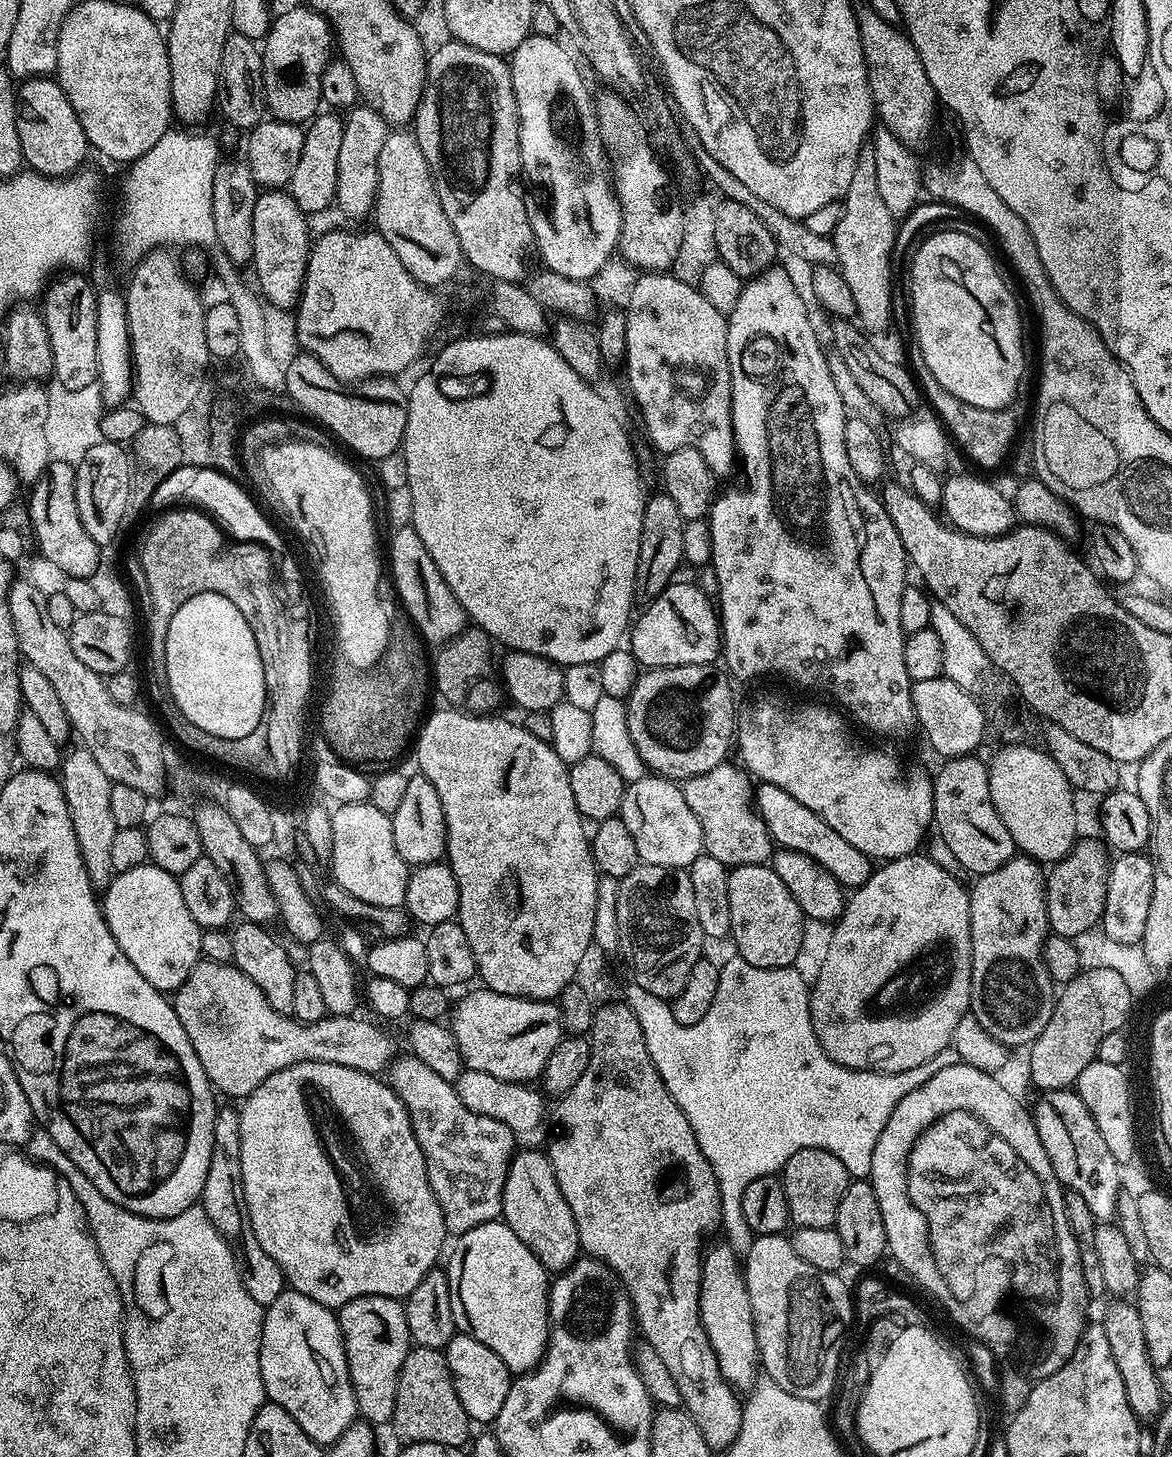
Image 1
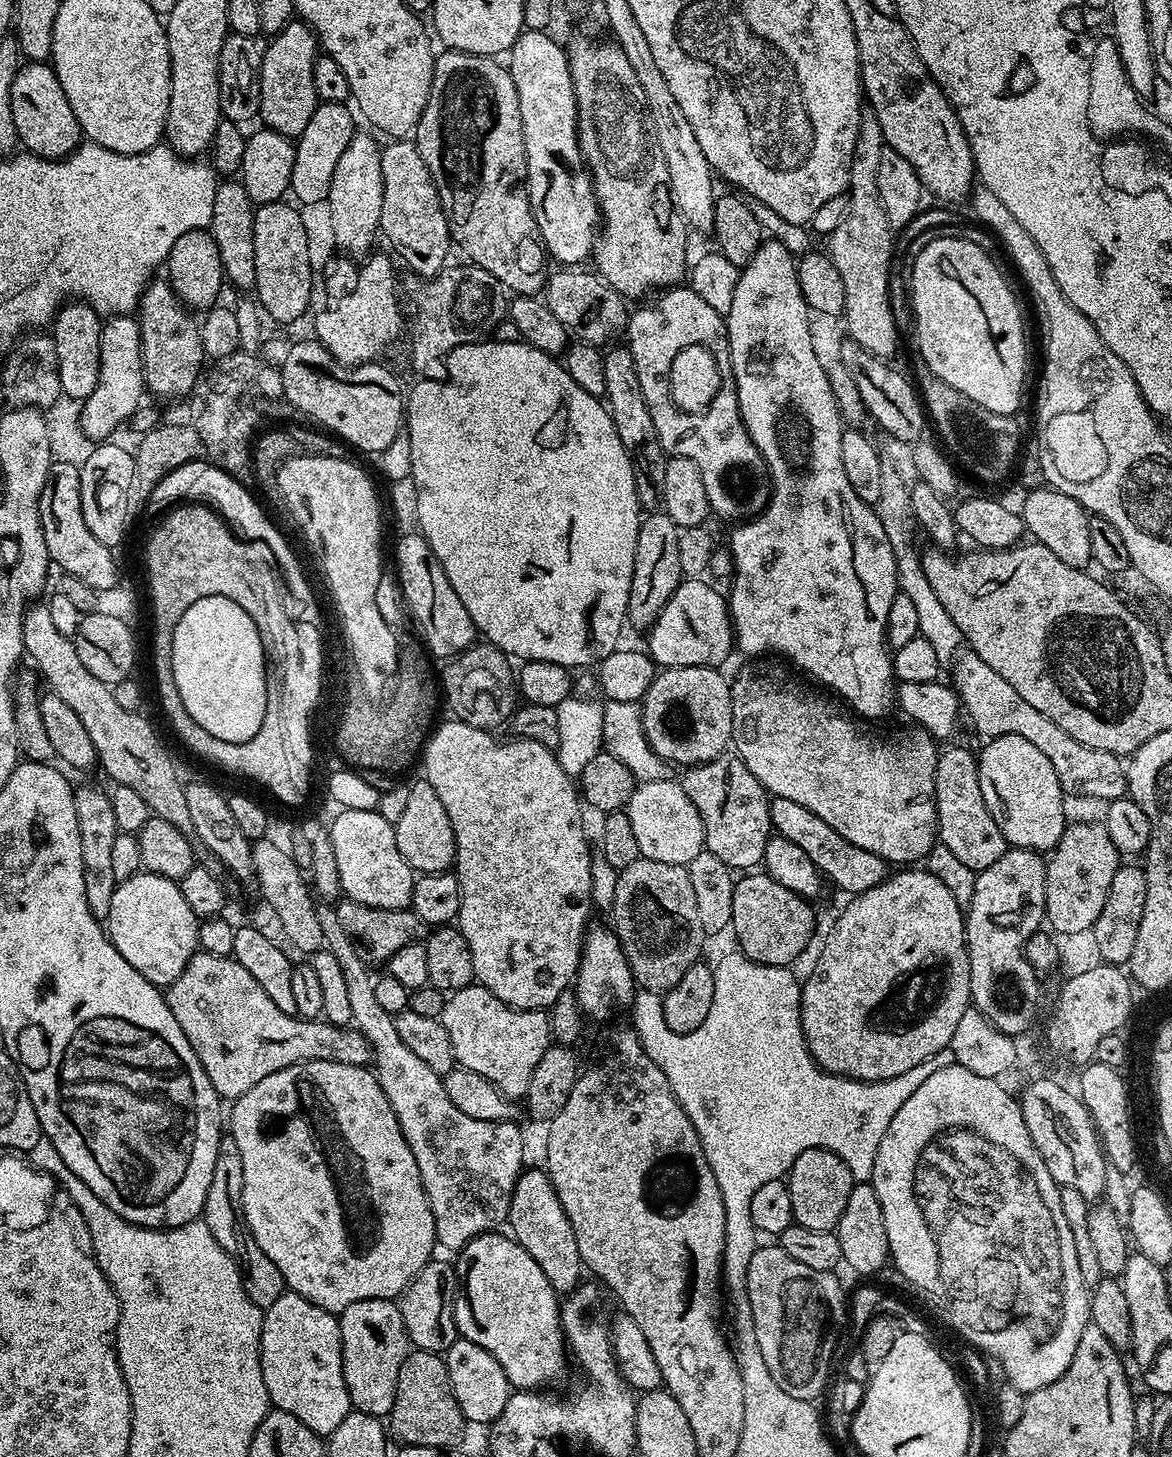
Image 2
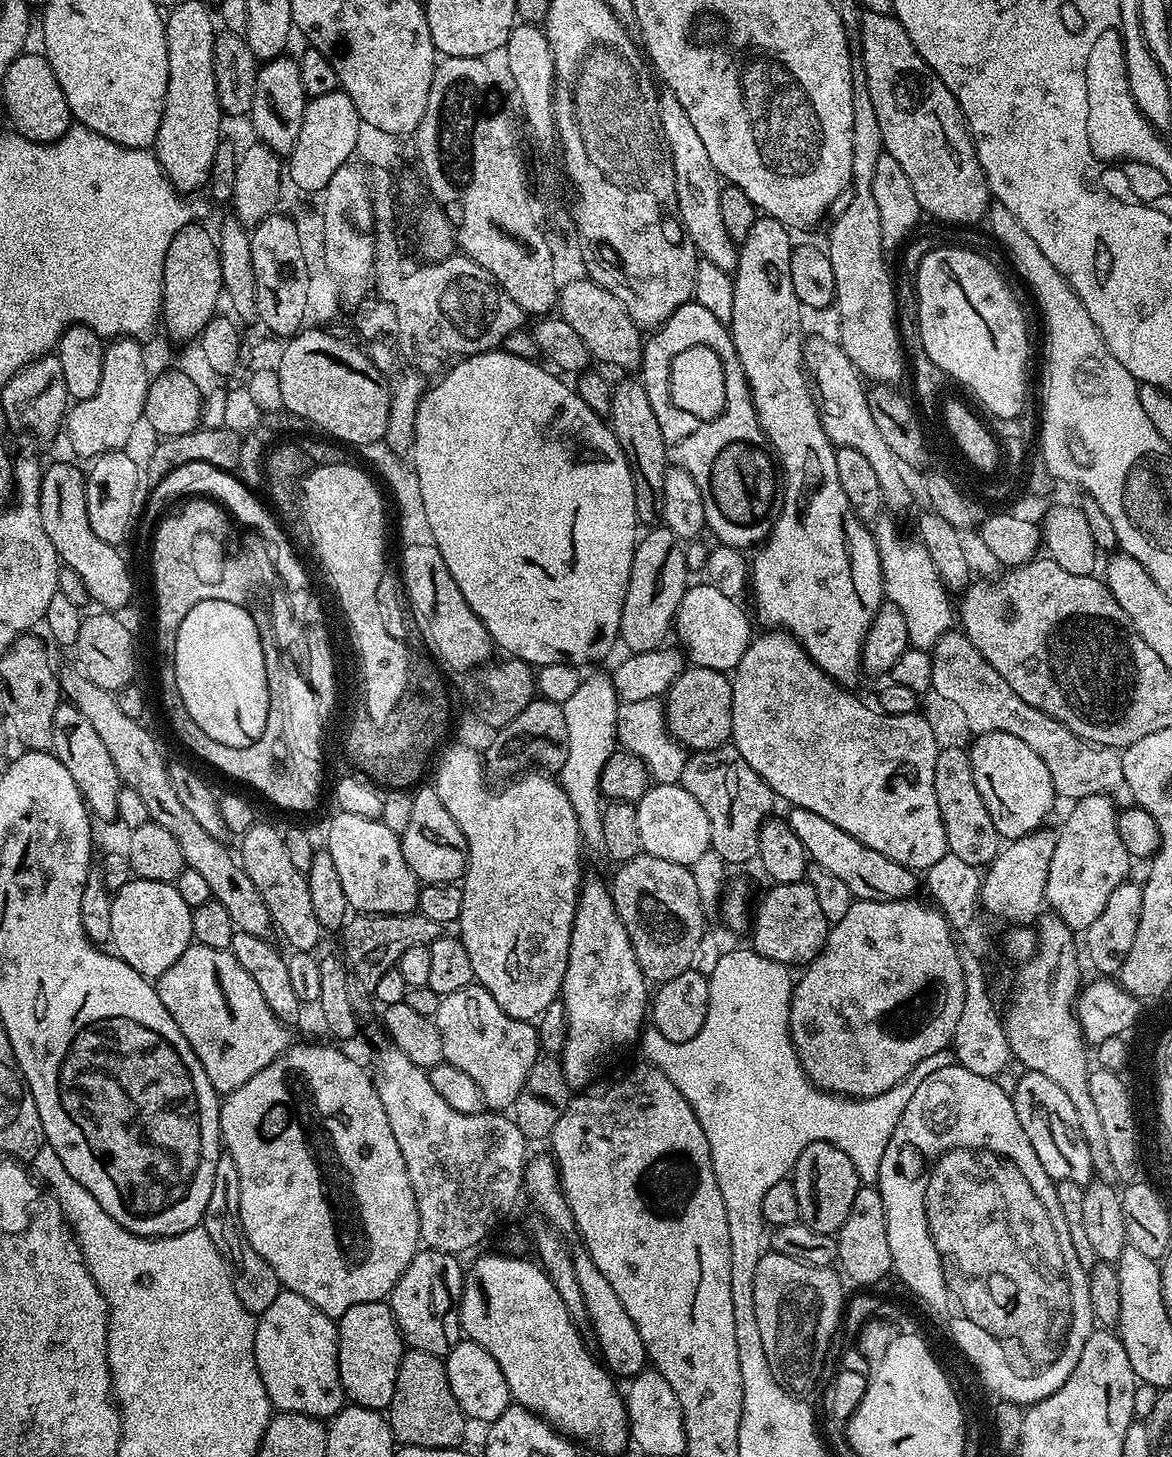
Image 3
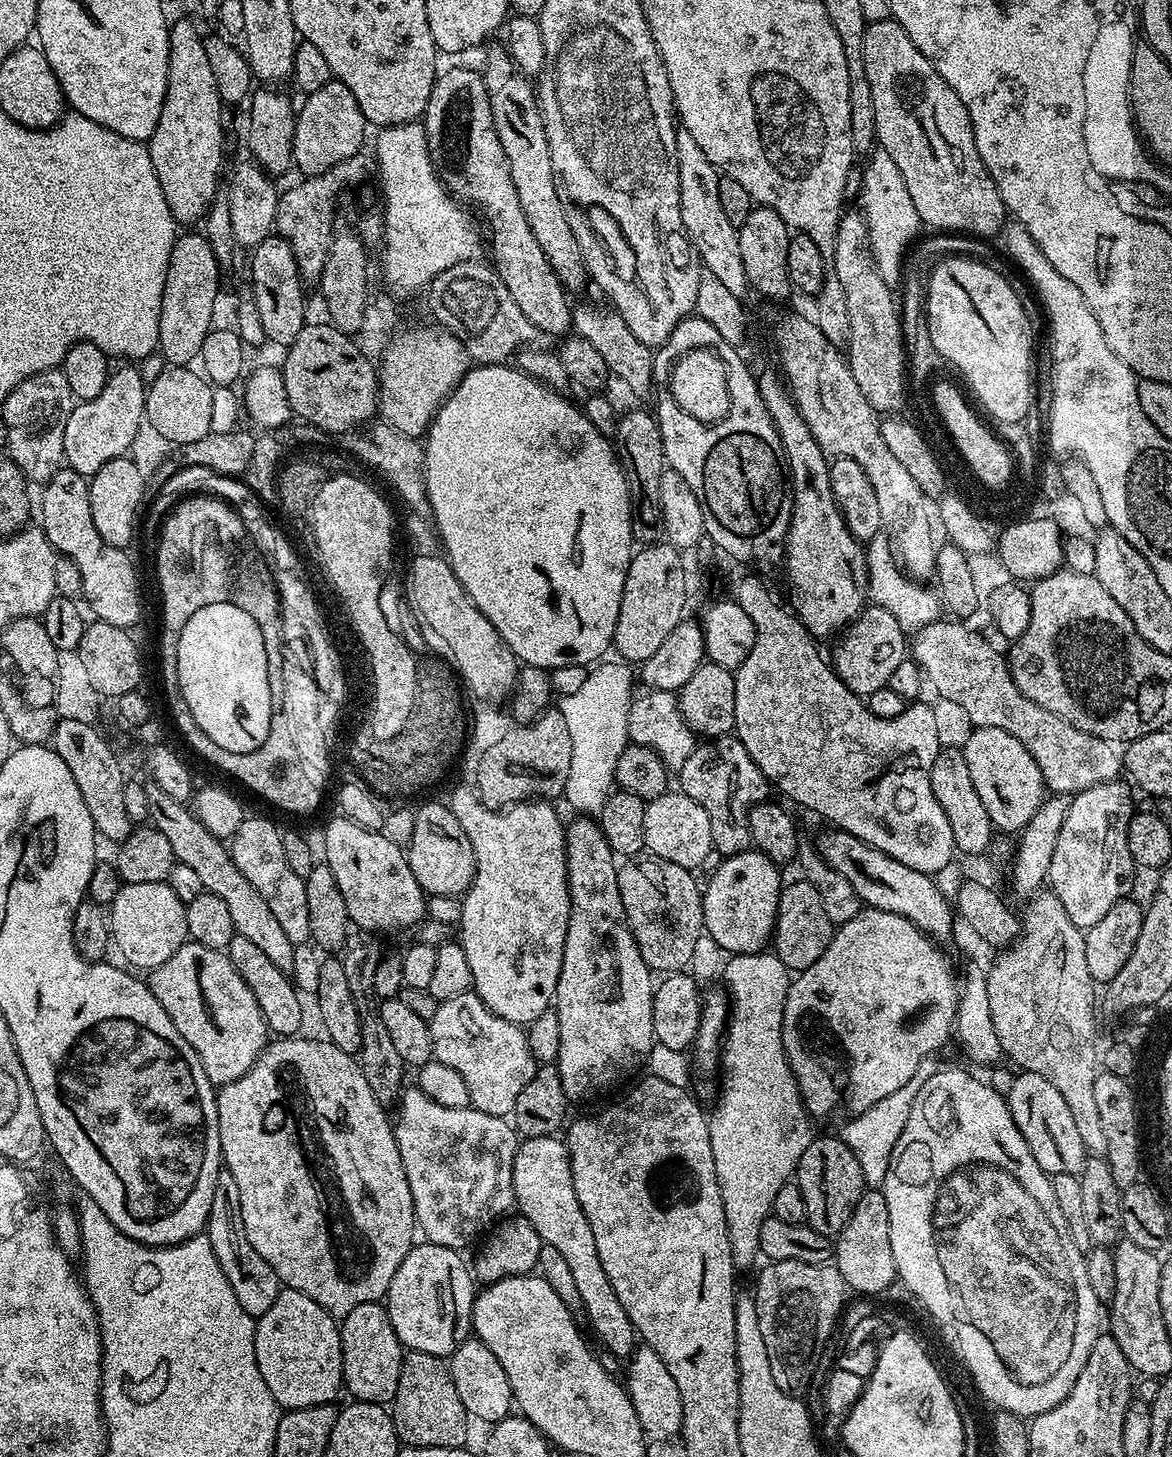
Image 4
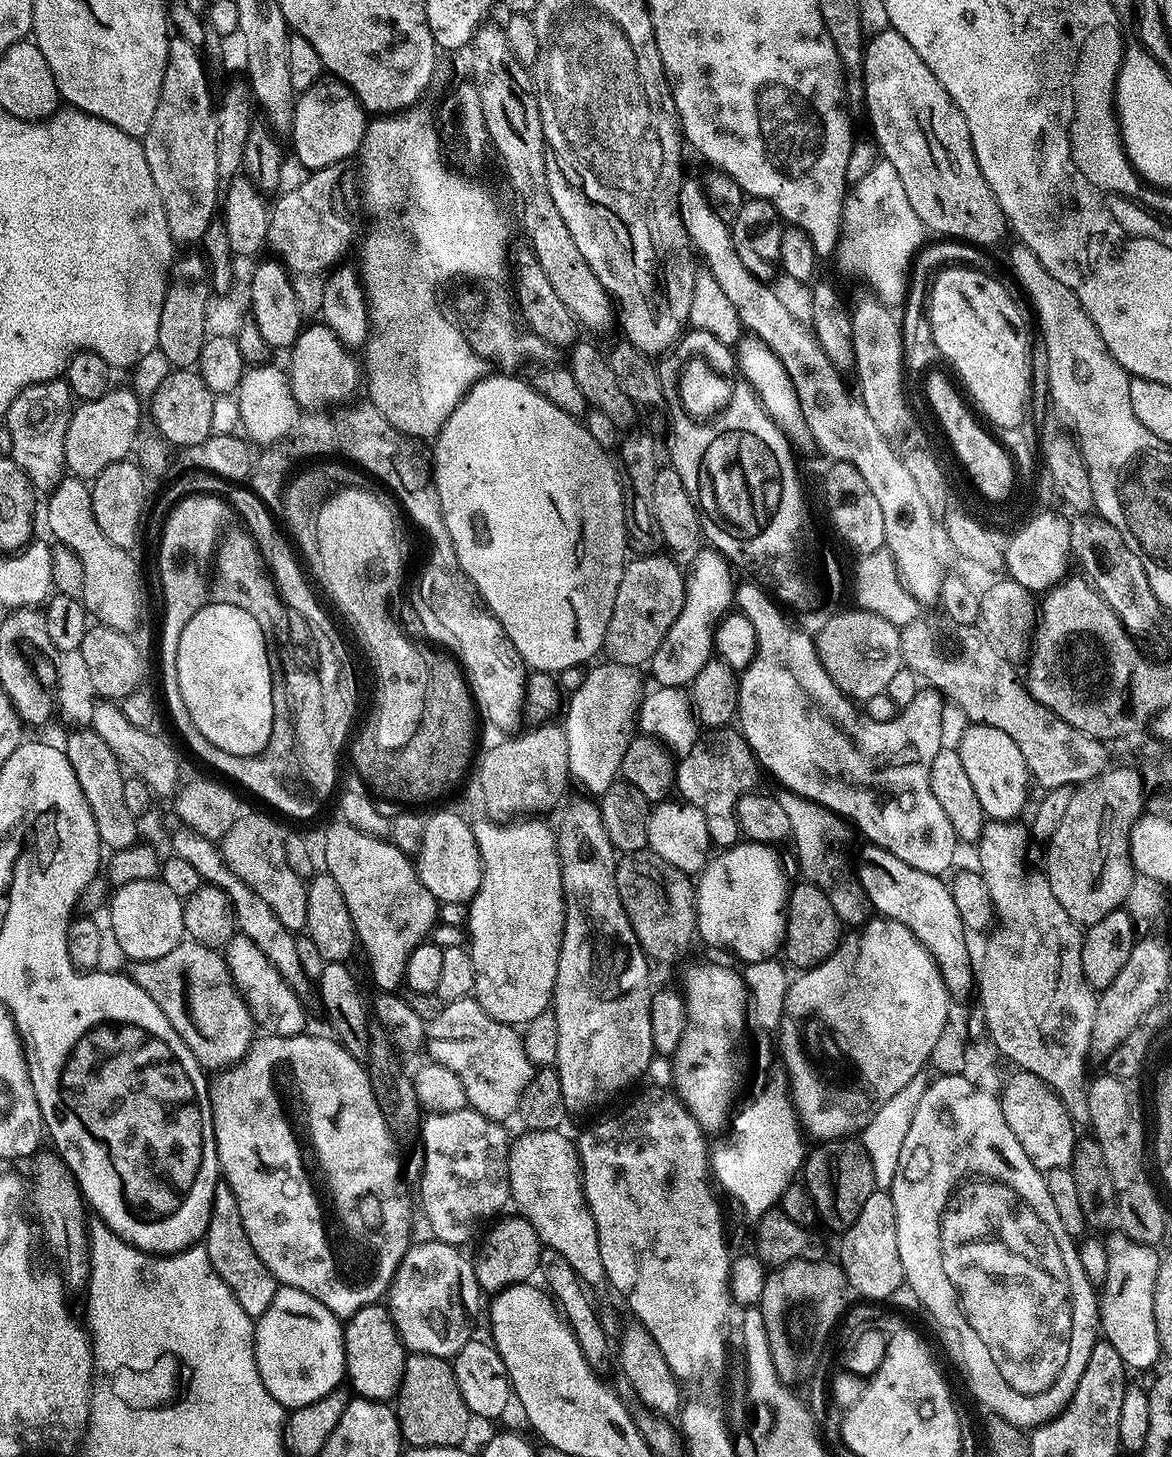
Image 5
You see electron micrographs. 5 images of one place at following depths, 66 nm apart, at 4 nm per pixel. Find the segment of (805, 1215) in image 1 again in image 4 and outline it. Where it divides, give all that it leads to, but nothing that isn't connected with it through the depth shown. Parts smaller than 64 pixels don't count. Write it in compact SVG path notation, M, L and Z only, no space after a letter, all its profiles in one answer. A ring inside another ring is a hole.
M818 1136L803 1151L794 1174L802 1190L803 1201L806 1202L808 1226L827 1236L839 1235L867 1187L857 1156L841 1137Z

